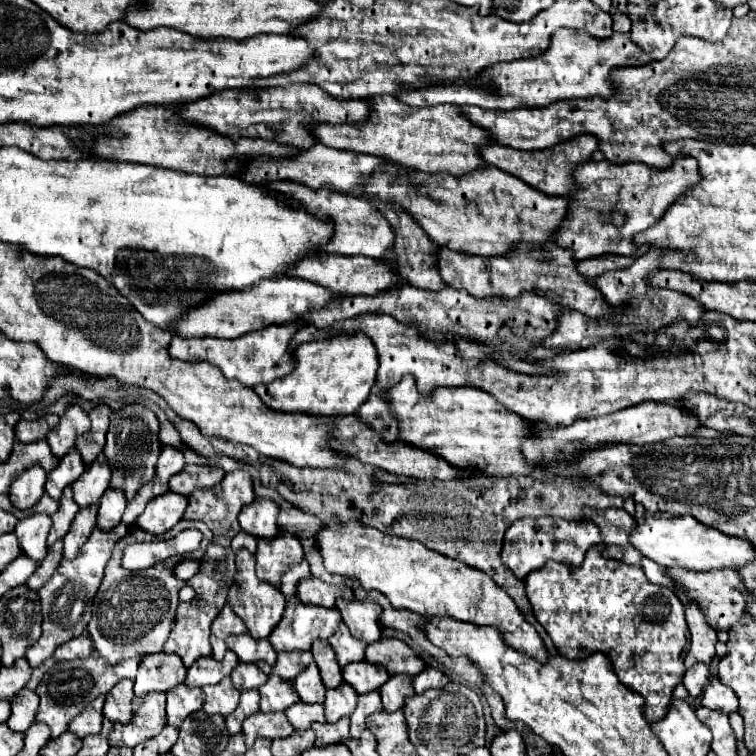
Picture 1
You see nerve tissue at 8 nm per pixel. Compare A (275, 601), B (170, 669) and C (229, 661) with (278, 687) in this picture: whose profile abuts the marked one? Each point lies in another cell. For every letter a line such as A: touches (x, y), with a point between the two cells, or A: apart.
A: apart
B: apart
C: apart

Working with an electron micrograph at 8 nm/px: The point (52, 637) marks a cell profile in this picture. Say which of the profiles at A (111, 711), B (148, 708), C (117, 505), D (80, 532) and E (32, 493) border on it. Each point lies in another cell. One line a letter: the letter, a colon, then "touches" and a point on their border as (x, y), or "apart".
A: apart
B: apart
C: touches (107, 530)
D: touches (81, 546)
E: apart

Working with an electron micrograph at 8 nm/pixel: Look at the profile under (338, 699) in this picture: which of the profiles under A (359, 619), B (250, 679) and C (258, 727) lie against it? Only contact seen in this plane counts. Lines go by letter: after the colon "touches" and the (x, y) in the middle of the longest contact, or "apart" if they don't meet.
A: apart
B: apart
C: apart

